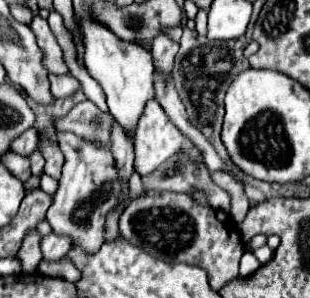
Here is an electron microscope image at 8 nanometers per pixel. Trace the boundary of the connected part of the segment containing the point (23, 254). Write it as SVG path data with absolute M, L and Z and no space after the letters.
M38 231L30 233L30 237L26 237L26 241L22 245L22 251L16 253L18 259L22 261L22 271L24 273L34 273L38 263L42 261L42 253L40 253L40 245L38 245L40 239L42 237L38 235Z

